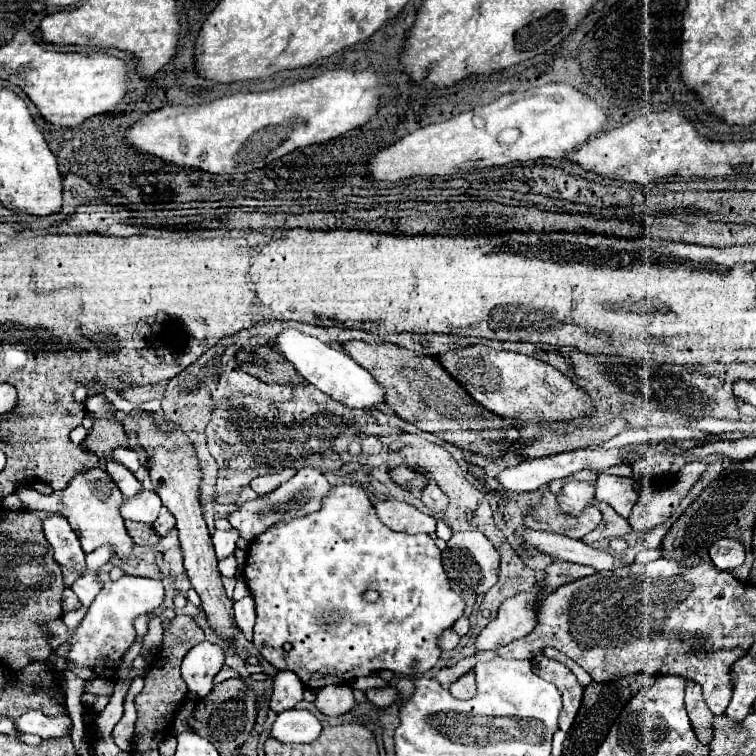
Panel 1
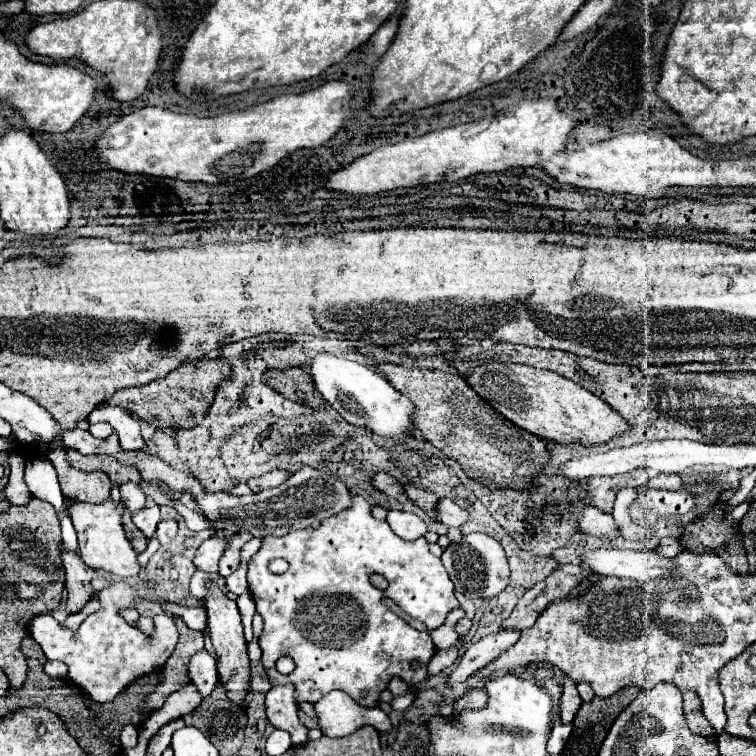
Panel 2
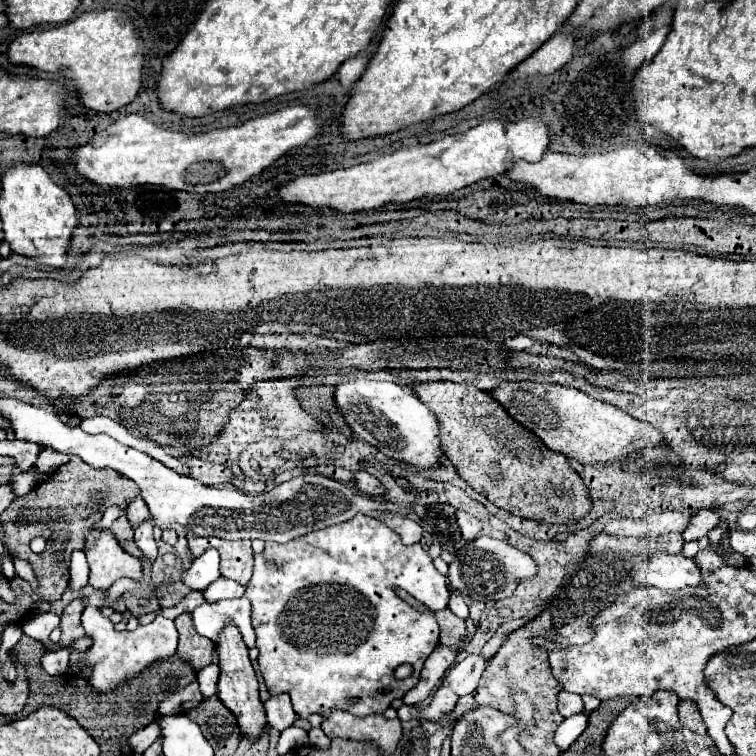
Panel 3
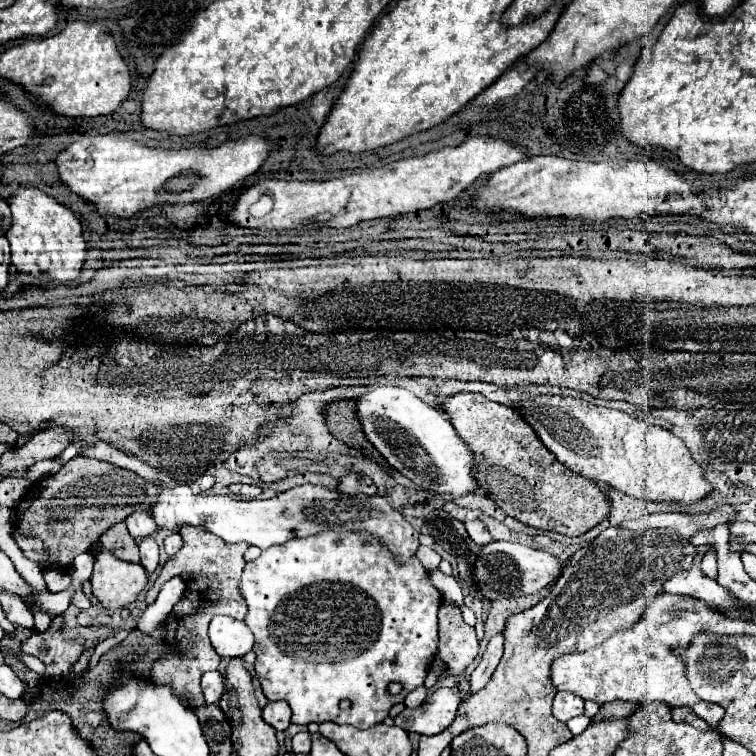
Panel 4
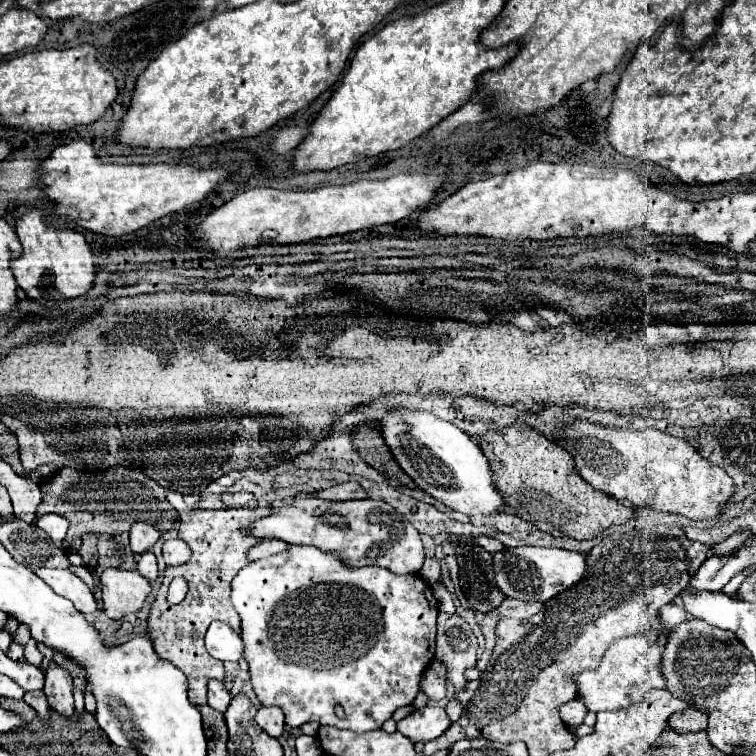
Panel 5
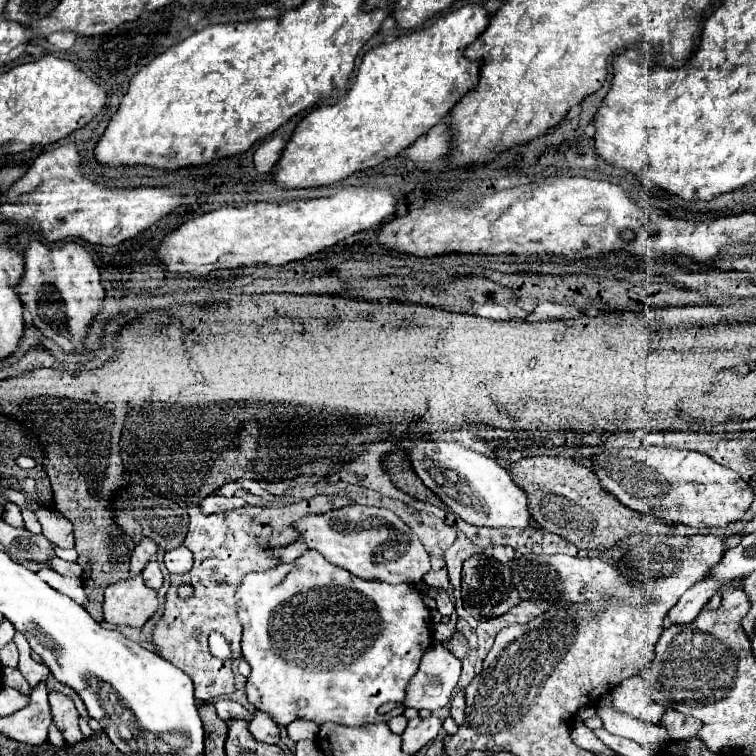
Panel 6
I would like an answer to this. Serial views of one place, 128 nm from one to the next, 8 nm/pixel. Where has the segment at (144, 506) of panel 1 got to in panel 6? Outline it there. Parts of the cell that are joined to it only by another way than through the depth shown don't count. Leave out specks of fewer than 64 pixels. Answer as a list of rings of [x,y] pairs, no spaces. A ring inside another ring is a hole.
[[[150,560],[144,570],[142,570],[142,578],[144,578],[144,584],[158,590],[162,586],[162,572],[158,568],[158,562],[156,560]]]

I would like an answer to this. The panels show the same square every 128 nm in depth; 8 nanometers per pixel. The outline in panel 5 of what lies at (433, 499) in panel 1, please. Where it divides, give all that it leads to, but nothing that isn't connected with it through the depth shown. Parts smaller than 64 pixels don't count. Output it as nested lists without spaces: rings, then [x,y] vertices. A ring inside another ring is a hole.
[[[484,534],[474,536],[474,540],[476,540],[476,544],[480,544],[480,546],[482,546],[484,550],[488,550],[488,552],[498,552],[498,550],[504,548],[504,544],[502,544],[500,540],[490,538],[490,536],[484,536]]]

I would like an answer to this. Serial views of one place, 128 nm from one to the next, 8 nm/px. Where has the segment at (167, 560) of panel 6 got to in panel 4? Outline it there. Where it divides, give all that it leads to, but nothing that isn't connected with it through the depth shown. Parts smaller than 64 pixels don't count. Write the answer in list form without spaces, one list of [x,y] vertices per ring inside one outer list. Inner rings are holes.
[[[172,532],[170,536],[166,536],[164,548],[166,548],[166,554],[168,554],[168,556],[174,556],[174,554],[182,548],[182,538],[180,538],[180,534],[178,534],[178,532]]]

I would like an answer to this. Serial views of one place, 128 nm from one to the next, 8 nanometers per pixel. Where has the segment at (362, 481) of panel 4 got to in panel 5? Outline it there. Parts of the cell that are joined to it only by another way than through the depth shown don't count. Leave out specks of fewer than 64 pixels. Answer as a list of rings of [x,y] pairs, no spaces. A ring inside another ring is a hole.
[[[342,482],[342,484],[336,484],[332,488],[326,488],[326,490],[320,490],[316,492],[318,498],[324,498],[324,500],[354,500],[354,498],[368,498],[366,490],[358,484],[358,482]]]

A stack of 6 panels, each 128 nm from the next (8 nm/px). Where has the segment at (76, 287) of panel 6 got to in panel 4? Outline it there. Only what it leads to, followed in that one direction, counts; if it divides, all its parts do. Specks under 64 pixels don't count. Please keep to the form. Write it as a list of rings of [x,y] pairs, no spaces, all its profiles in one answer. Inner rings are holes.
[[[20,186],[8,198],[12,210],[12,226],[6,234],[12,250],[12,264],[18,272],[48,272],[58,268],[80,270],[86,260],[86,240],[82,236],[82,226],[76,214],[56,202],[52,196],[44,194],[36,186]]]

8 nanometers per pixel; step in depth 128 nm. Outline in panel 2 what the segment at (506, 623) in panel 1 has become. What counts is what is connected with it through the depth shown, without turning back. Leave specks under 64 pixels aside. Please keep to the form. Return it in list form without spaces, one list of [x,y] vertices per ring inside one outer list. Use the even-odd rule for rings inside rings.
[[[500,628],[494,634],[488,634],[484,638],[480,638],[478,642],[474,642],[462,656],[458,668],[448,676],[448,684],[462,684],[470,674],[474,674],[476,670],[484,668],[488,662],[492,662],[494,658],[500,656],[500,652],[508,650],[512,644],[518,642],[520,638],[520,630],[512,630],[512,628]]]

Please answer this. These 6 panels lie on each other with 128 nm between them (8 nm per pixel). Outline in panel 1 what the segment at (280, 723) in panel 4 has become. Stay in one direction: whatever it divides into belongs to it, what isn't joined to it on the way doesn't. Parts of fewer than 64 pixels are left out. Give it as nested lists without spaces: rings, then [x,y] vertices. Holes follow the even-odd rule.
[[[278,672],[274,676],[274,692],[270,698],[270,708],[274,712],[284,712],[294,708],[302,700],[304,684],[294,672]]]

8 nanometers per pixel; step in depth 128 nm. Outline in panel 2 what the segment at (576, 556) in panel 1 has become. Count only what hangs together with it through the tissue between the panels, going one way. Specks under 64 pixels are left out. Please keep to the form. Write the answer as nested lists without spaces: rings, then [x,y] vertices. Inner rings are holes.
[[[596,548],[582,554],[582,564],[602,576],[624,576],[640,582],[654,580],[668,574],[674,562],[662,558],[652,550],[616,550]]]

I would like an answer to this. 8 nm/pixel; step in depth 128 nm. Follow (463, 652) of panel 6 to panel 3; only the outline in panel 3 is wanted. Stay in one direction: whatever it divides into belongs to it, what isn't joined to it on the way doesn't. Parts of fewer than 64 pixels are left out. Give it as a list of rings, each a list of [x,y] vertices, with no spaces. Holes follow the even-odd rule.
[[[448,608],[436,614],[438,624],[440,624],[440,644],[446,646],[456,646],[464,636],[466,636],[466,626],[464,620],[454,616]]]

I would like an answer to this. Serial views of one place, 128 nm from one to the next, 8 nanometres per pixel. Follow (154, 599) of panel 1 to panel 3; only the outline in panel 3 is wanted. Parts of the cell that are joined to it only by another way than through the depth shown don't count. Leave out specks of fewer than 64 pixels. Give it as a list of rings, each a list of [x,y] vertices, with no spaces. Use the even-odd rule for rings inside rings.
[[[86,606],[84,614],[82,614],[82,626],[84,626],[86,636],[92,638],[92,646],[86,652],[82,652],[82,660],[78,662],[78,672],[80,674],[86,670],[90,672],[88,684],[98,694],[110,692],[110,690],[118,688],[120,684],[132,680],[142,670],[146,670],[152,662],[166,660],[176,654],[178,636],[160,636],[158,630],[144,630],[144,628],[138,628],[134,632],[116,630],[112,620],[94,606]],[[52,612],[43,613],[43,614],[34,614],[30,616],[22,630],[24,634],[28,634],[30,638],[38,640],[46,650],[60,650],[62,646],[58,642],[52,642],[50,640],[50,633],[59,626],[60,617]]]

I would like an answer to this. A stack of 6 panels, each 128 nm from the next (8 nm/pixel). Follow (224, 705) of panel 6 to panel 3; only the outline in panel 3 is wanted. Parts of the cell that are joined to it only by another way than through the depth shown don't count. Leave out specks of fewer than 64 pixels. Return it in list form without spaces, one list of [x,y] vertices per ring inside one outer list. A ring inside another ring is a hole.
[[[214,662],[208,664],[208,666],[204,666],[204,668],[196,674],[198,684],[200,684],[200,692],[204,694],[204,698],[210,698],[210,696],[216,694],[218,674],[220,674],[220,670],[218,670],[218,664],[214,664]]]

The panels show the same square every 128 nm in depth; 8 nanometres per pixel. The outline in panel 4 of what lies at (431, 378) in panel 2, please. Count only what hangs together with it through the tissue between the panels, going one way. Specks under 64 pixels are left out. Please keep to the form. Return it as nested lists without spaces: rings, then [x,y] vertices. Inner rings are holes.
[[[458,392],[440,398],[444,414],[474,456],[474,472],[480,490],[508,516],[532,528],[566,536],[580,536],[608,516],[610,504],[602,488],[556,460],[514,408],[474,392]]]

